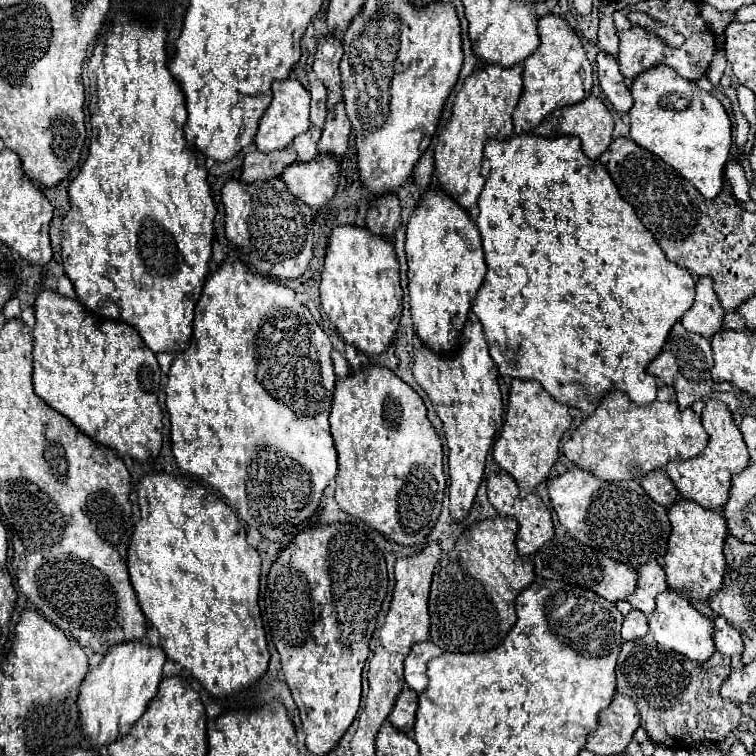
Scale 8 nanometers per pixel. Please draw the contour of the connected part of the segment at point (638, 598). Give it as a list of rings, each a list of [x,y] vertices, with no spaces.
[[[649,560],[647,564],[639,564],[637,568],[637,588],[633,594],[627,596],[627,602],[641,610],[643,614],[653,612],[655,596],[665,592],[667,586],[667,576],[663,568],[657,564],[657,560]]]

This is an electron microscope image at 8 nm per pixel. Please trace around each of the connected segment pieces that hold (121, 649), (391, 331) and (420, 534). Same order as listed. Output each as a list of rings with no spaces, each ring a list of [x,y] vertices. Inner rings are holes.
[[[143,640],[113,644],[107,650],[101,664],[85,676],[79,692],[81,732],[91,740],[91,746],[105,746],[129,732],[129,728],[143,716],[151,698],[157,694],[165,662],[167,654],[163,648],[149,646]]]
[[[353,224],[333,228],[321,272],[321,306],[343,340],[367,354],[387,350],[399,326],[401,298],[399,262],[393,242]]]
[[[367,366],[367,368],[361,368],[357,372],[351,372],[347,374],[345,378],[339,378],[335,382],[335,392],[333,392],[333,402],[331,402],[331,416],[329,416],[329,422],[331,422],[331,434],[333,434],[333,440],[335,440],[335,448],[337,448],[337,454],[339,454],[339,472],[335,476],[335,500],[337,504],[351,516],[359,518],[359,520],[365,520],[371,528],[377,528],[383,536],[389,536],[391,540],[395,540],[397,544],[401,546],[415,546],[419,544],[429,532],[431,528],[435,526],[437,518],[439,518],[439,512],[441,512],[441,500],[443,500],[443,492],[445,492],[445,474],[443,474],[443,444],[441,444],[441,438],[437,436],[435,428],[431,426],[431,422],[427,420],[427,408],[423,404],[423,398],[407,384],[403,382],[395,372],[391,372],[389,368],[385,366]]]

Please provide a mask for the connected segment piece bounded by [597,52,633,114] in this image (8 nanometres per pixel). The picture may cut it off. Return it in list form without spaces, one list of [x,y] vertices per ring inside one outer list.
[[[599,52],[597,54],[597,78],[599,84],[605,92],[605,96],[613,102],[613,108],[619,114],[625,114],[631,110],[631,92],[619,72],[617,66],[617,58],[607,54],[607,52]]]

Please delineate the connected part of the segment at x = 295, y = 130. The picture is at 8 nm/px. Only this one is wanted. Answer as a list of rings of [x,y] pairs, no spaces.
[[[287,78],[281,82],[273,82],[271,90],[273,90],[273,100],[265,110],[259,122],[259,130],[255,134],[255,146],[259,152],[281,150],[287,144],[291,144],[295,136],[303,134],[309,128],[309,92],[301,86],[301,82]]]

